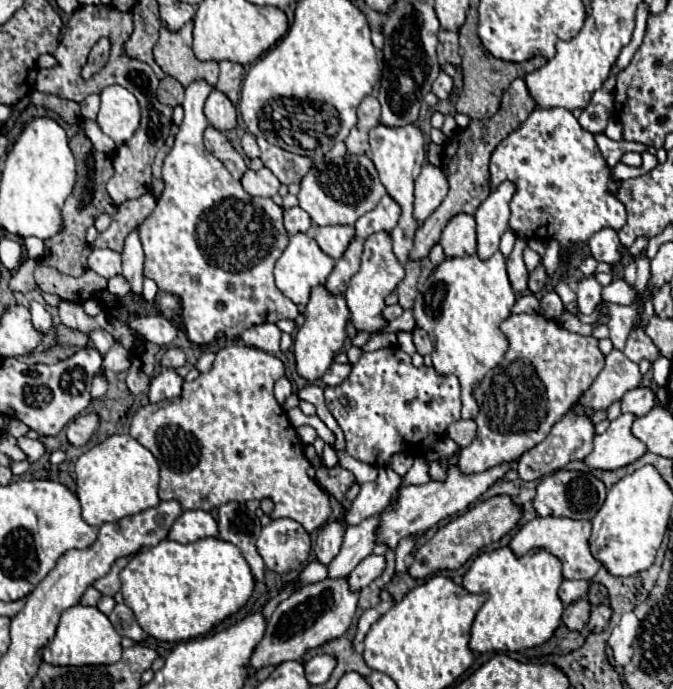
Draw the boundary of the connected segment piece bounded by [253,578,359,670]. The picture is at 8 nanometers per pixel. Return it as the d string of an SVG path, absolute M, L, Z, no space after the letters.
M325 578L321 582L307 584L295 594L291 594L285 602L277 606L277 610L269 618L265 640L261 640L257 652L253 652L253 670L259 670L269 664L297 660L309 648L317 648L345 634L355 616L357 600L359 590L351 590L347 578Z

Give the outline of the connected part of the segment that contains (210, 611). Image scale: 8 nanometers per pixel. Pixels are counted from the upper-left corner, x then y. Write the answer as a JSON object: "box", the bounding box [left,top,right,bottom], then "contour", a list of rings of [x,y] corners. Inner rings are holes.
{"box":[121,538,255,642],"contour":[[[199,538],[189,544],[173,540],[161,540],[153,548],[145,548],[135,554],[129,564],[121,570],[121,594],[125,604],[133,610],[139,626],[153,638],[165,642],[181,642],[207,634],[213,626],[235,614],[253,594],[255,578],[241,552],[219,538]]]}

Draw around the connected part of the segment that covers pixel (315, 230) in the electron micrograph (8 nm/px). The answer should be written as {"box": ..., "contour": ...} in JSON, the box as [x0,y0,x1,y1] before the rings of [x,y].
{"box":[307,224,355,258],"contour":[[[313,224],[307,234],[319,244],[319,248],[329,254],[331,258],[341,258],[349,240],[355,236],[353,226],[317,226]]]}

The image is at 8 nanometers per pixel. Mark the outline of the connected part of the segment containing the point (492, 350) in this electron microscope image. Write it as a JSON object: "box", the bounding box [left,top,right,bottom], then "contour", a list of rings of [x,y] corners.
{"box":[413,250,515,418],"contour":[[[497,250],[489,260],[481,260],[477,254],[461,256],[461,258],[445,258],[419,286],[419,292],[423,296],[421,306],[413,308],[413,316],[417,322],[417,328],[423,328],[431,342],[433,342],[433,368],[439,374],[455,374],[461,382],[461,402],[463,418],[475,418],[477,416],[477,402],[471,396],[471,388],[493,368],[503,360],[503,354],[507,350],[505,334],[499,330],[499,324],[511,314],[511,306],[515,304],[515,290],[509,284],[507,270],[505,270],[505,258]]]}

